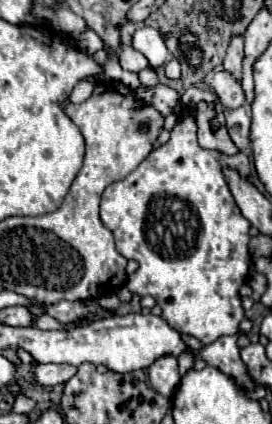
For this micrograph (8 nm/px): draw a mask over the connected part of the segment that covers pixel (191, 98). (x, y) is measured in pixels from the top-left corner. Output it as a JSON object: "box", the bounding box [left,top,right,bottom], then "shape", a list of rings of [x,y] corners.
{"box":[181,86,225,126],"shape":[[[207,86],[187,88],[187,90],[183,92],[183,96],[181,96],[181,102],[183,102],[185,106],[197,106],[197,102],[201,102],[201,100],[205,100],[205,102],[213,102],[215,108],[217,108],[217,114],[219,114],[219,116],[213,120],[213,126],[225,124],[225,118],[223,118],[223,106],[221,106],[219,98],[217,98]]]}

